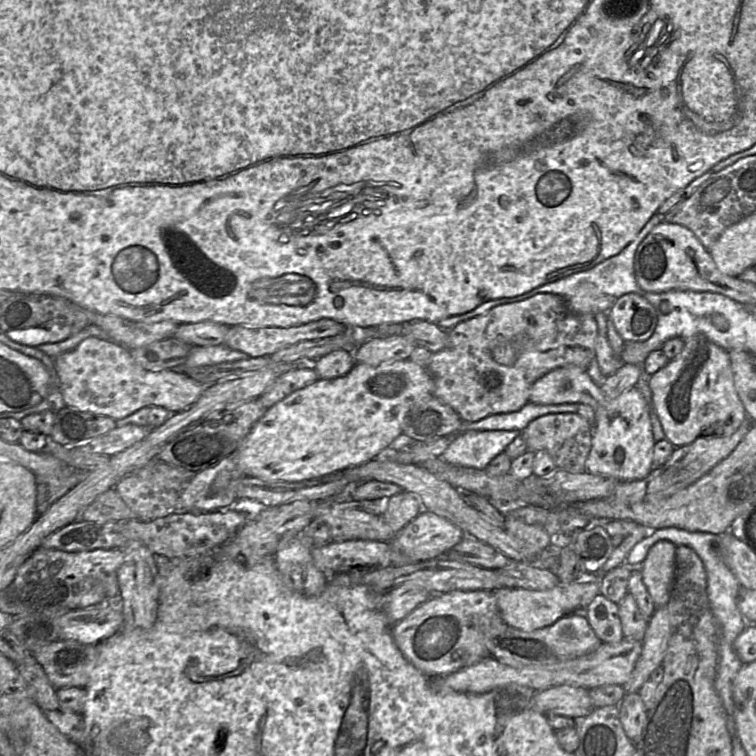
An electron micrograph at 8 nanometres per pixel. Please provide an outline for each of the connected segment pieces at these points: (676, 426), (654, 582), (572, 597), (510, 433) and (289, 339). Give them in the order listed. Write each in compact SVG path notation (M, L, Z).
M704 334L683 340L682 351L649 379L654 409L666 439L674 447L690 444L701 436L730 435L748 417L735 389L728 350Z
M659 540L648 551L641 566L643 582L656 608L666 606L675 579L676 545Z
M598 579L570 584L557 584L555 587L543 591L503 587L494 593L500 614L505 623L509 627L532 631L550 626L567 615L582 613L594 597L600 593L600 587L601 582Z
M517 430L458 432L441 458L449 464L484 470L520 433Z
M327 318L289 328L233 325L229 327L224 345L256 358L302 341L335 336L346 329L342 323Z

